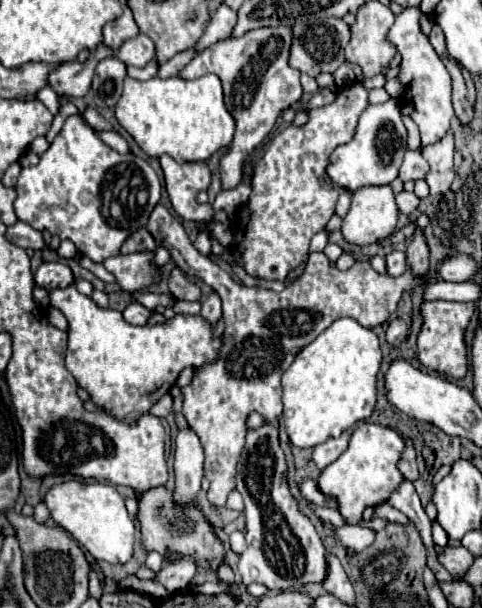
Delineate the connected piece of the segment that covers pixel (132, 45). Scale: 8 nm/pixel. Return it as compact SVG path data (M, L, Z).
M138 35L134 39L128 39L122 43L122 47L118 49L116 57L132 67L144 67L152 57L154 57L154 43L150 37L146 35Z

